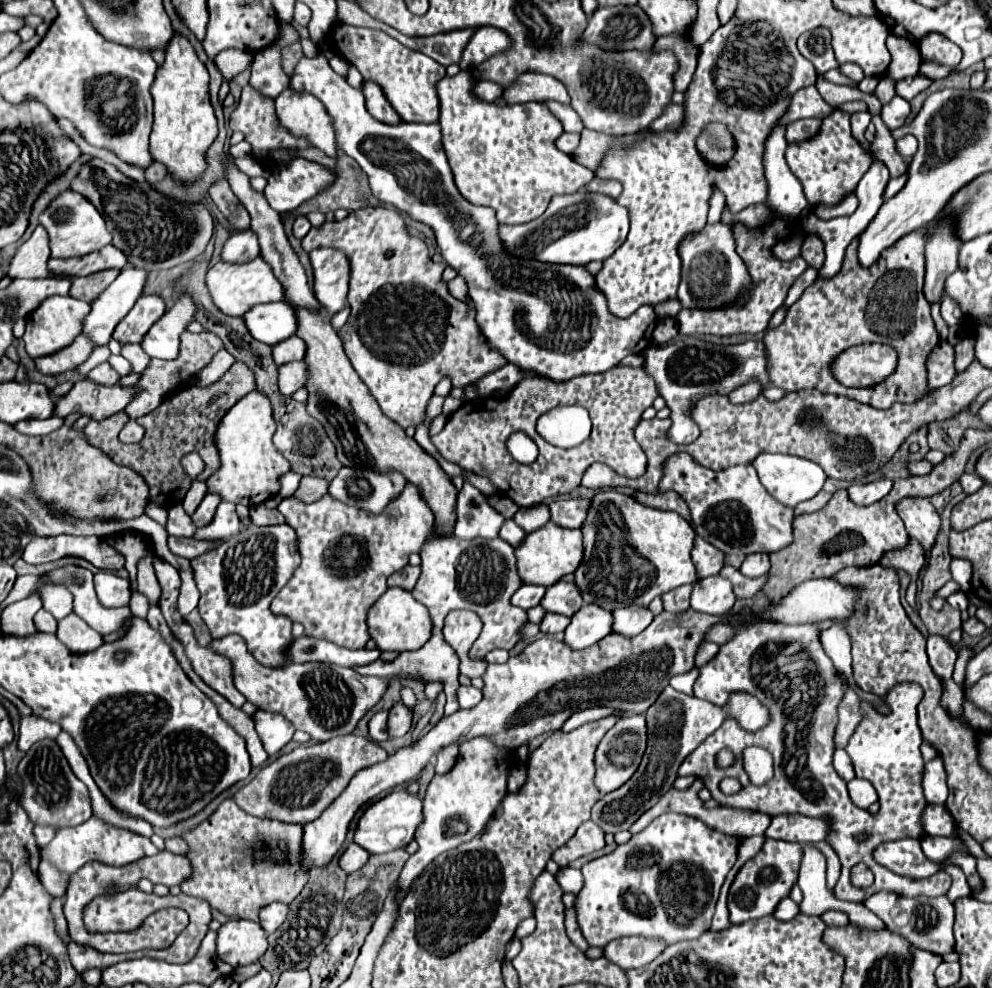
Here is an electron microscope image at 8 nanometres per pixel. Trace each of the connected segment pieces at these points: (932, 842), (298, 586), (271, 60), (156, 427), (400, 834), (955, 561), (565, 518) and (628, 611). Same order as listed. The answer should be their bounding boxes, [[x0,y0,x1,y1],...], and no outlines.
[[922,836,966,860],[270,482,434,650],[250,46,290,98],[84,362,256,508],[354,790,424,854],[950,558,972,592],[550,498,590,528],[612,606,654,638]]

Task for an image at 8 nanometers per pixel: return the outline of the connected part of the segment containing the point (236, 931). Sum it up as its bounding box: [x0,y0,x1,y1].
[218,920,268,966]

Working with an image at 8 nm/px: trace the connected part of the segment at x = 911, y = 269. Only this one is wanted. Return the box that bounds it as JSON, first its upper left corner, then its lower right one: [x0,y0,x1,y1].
[764,228,940,410]

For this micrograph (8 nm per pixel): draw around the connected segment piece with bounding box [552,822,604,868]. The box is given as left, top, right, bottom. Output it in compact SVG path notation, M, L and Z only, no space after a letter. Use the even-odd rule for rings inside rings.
M584 822L576 830L576 834L570 838L570 842L554 852L552 860L560 868L566 868L572 860L582 858L582 856L586 856L590 852L596 852L600 848L604 848L604 832L602 832L602 828L598 828L598 824L594 824L594 822Z

